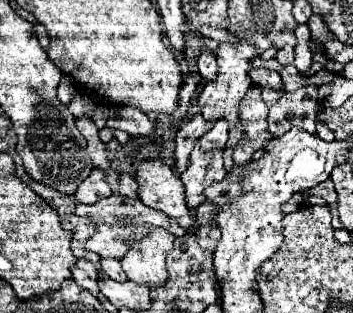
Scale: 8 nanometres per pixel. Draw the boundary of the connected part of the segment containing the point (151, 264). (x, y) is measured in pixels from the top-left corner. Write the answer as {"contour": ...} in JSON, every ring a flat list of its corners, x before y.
{"contour":[[157,227,141,243,133,245,121,259,123,271,127,273,129,281,147,287,165,285,169,279,165,257,173,249,173,241,175,237,167,229]]}

